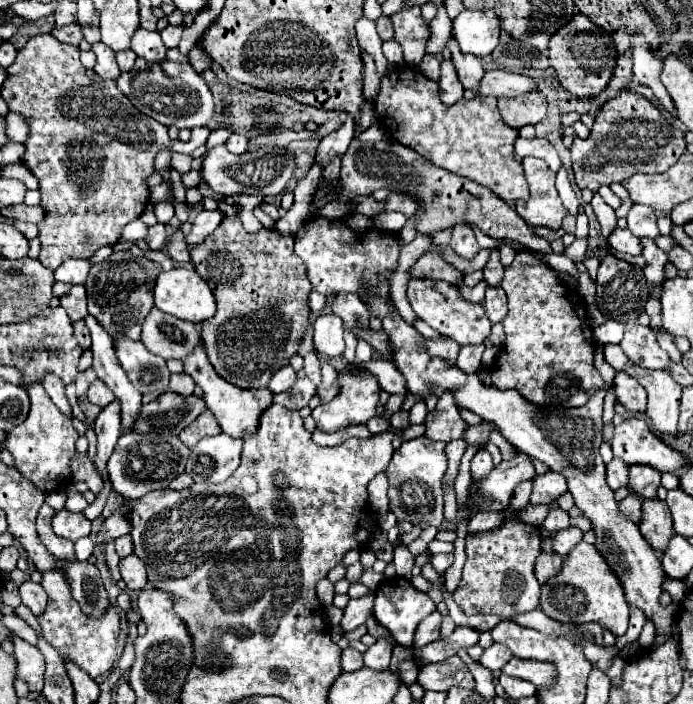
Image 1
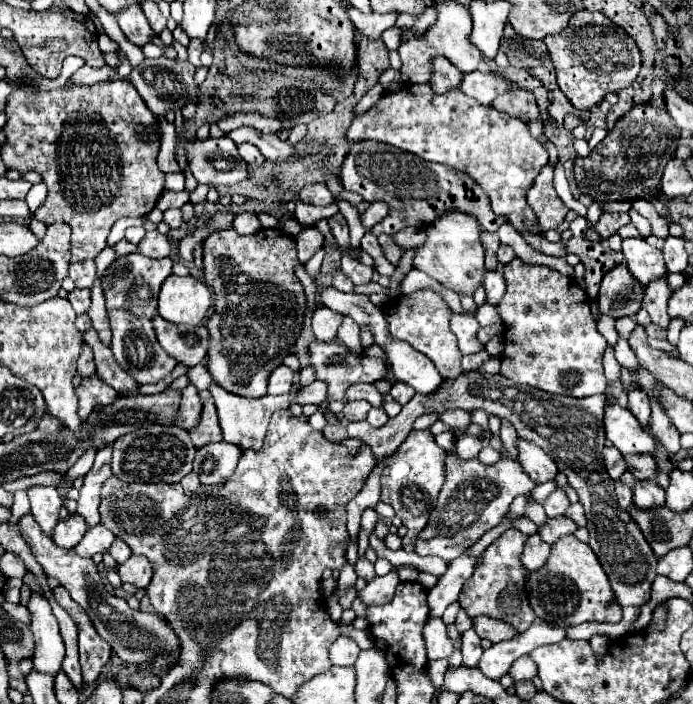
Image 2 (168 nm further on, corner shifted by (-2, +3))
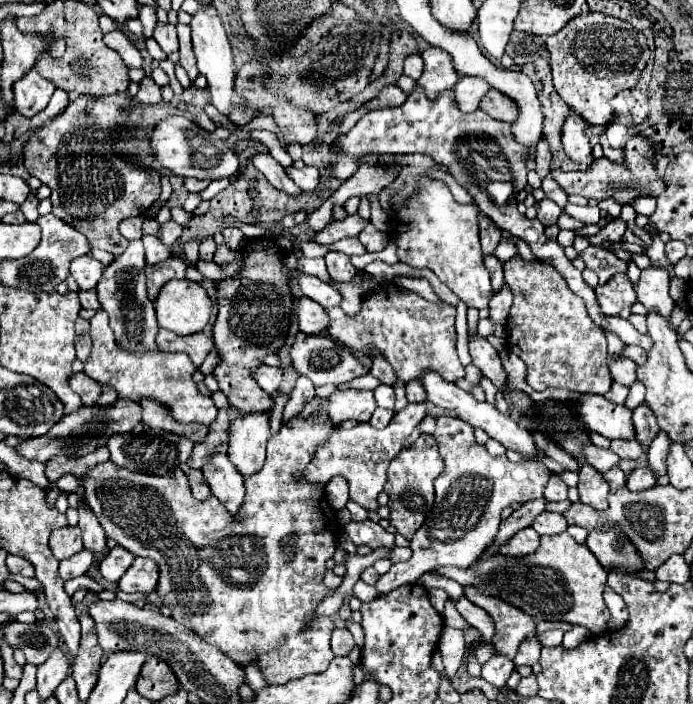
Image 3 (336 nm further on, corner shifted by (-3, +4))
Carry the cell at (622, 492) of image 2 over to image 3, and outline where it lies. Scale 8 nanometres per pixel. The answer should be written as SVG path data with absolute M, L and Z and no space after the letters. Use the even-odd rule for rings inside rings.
M613 467L613 469L609 469L605 475L605 481L609 483L609 489L611 489L611 493L613 491L619 491L619 489L623 489L623 485L625 485L625 481L627 481L627 475L619 469L619 467Z

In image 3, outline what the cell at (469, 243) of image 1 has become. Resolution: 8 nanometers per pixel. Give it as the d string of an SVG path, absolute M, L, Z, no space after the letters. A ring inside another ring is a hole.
M421 179L417 193L407 199L397 217L399 225L395 219L393 231L399 245L397 255L403 263L431 269L461 301L467 303L467 307L483 309L489 305L493 289L483 265L477 209L473 205L457 203L443 181Z

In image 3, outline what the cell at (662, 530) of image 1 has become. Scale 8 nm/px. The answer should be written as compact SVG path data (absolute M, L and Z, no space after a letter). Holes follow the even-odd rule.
M645 465L637 467L637 469L627 477L627 489L633 491L633 493L639 493L639 491L643 491L643 489L651 489L651 487L655 487L655 485L657 485L655 473L653 473L649 467L645 467Z

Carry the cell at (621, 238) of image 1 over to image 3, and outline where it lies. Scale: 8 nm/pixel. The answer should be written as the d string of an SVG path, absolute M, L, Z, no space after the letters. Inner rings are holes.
M651 263L647 269L641 271L641 277L633 287L639 303L643 303L649 311L653 309L669 319L675 303L669 297L669 271L665 267Z

